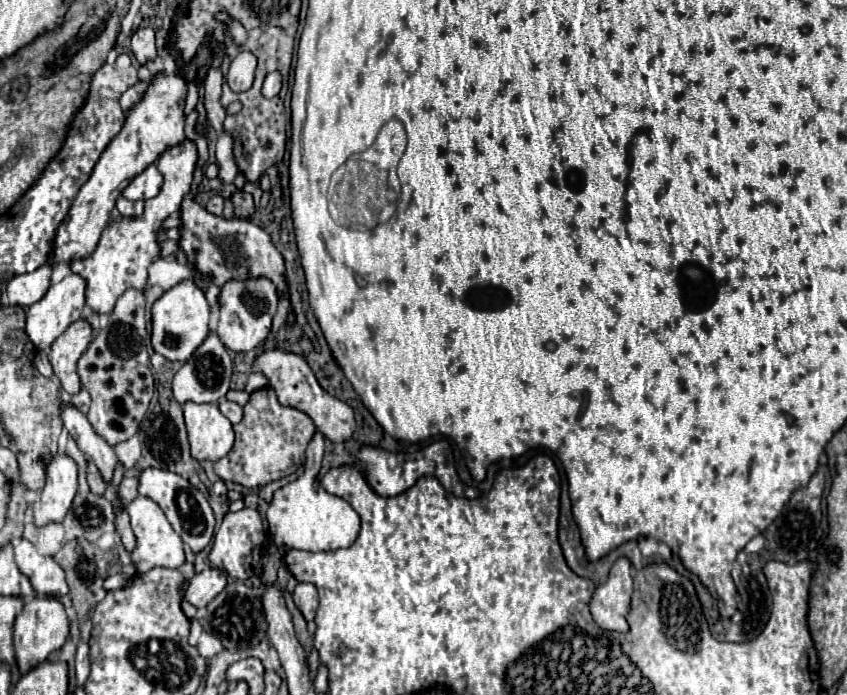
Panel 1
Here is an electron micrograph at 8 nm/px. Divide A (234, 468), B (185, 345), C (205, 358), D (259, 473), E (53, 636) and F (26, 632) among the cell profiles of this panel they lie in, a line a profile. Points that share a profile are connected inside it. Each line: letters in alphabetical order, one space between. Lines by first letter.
A D
B
C
E F

